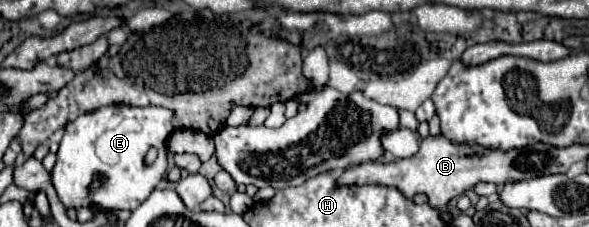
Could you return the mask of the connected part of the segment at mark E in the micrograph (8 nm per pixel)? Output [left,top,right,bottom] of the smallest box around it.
[51,104,173,210]

